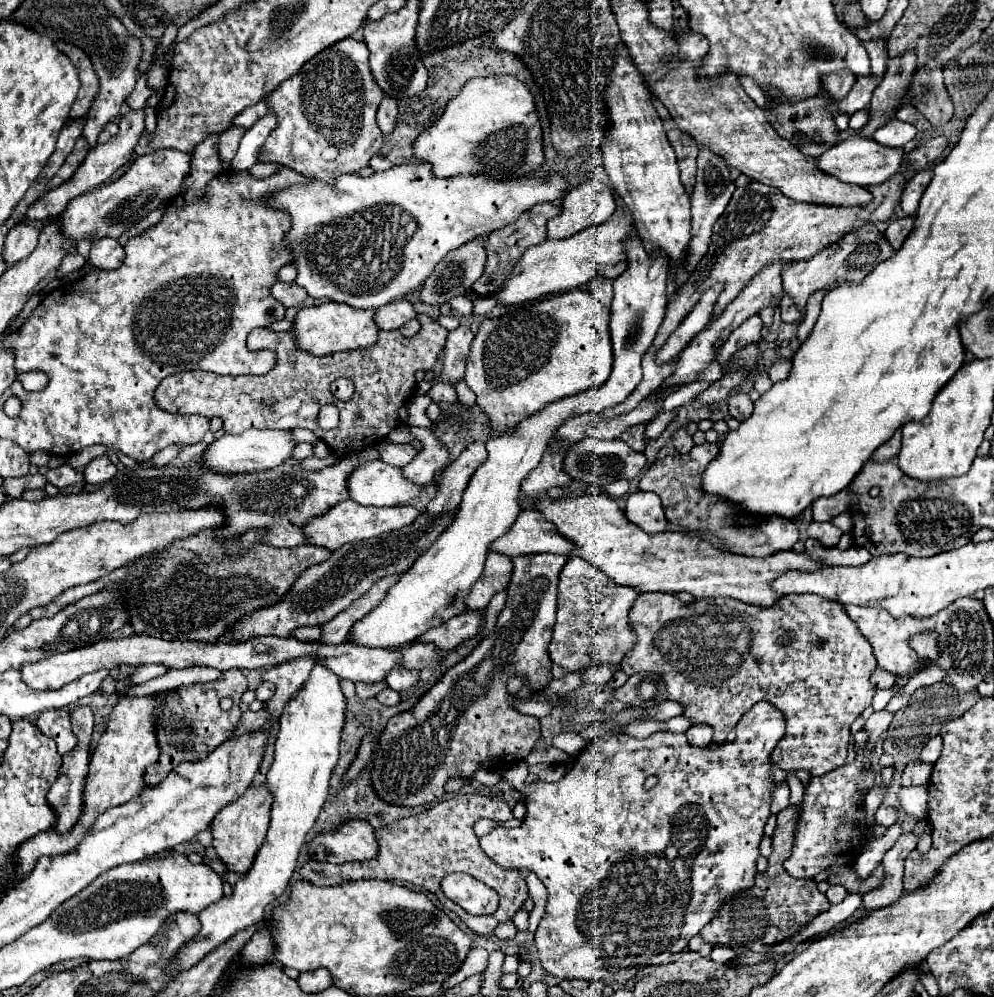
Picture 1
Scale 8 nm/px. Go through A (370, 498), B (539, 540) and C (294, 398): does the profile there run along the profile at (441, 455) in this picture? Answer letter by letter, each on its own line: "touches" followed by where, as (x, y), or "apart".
A: touches (409, 480)
B: apart
C: touches (392, 430)

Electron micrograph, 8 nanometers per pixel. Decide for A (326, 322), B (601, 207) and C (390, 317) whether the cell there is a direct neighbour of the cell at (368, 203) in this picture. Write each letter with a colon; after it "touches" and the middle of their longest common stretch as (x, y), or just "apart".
A: touches (350, 306)
B: touches (566, 192)
C: touches (389, 302)

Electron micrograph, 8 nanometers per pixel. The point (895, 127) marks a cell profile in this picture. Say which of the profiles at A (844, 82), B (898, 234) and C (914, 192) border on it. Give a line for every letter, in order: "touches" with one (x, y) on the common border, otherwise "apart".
A: apart
B: apart
C: apart

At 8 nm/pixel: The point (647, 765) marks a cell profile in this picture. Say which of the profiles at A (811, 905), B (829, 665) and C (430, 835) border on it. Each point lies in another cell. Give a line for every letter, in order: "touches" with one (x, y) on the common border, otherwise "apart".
A: touches (729, 899)
B: touches (783, 718)
C: touches (495, 862)

